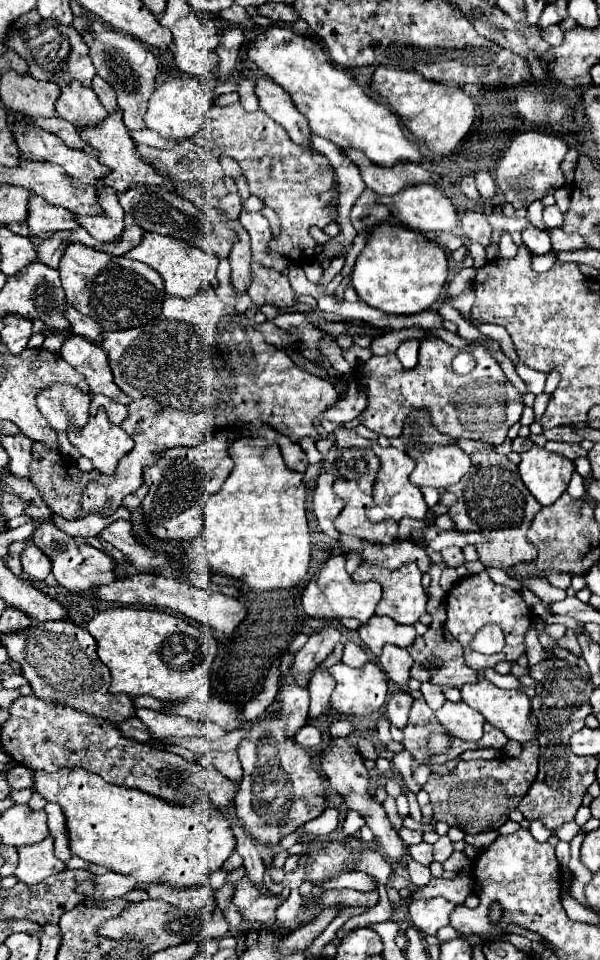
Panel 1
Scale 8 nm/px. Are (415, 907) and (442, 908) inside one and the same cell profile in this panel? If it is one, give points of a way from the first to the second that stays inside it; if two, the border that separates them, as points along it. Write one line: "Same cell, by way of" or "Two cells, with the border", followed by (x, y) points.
Same cell, by way of (418, 909)

